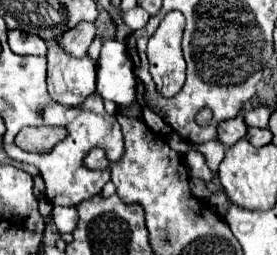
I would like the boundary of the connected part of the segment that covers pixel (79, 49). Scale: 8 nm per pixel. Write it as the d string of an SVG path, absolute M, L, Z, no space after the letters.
M80 22L78 26L70 28L68 32L64 32L64 38L62 38L62 46L68 54L74 54L74 56L86 56L88 52L88 46L90 42L94 40L96 36L96 28L92 22Z

